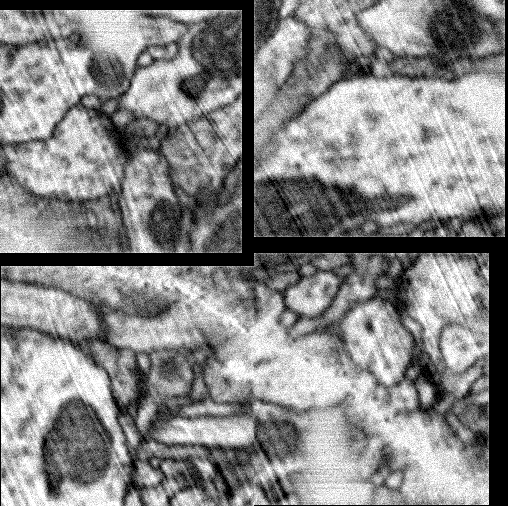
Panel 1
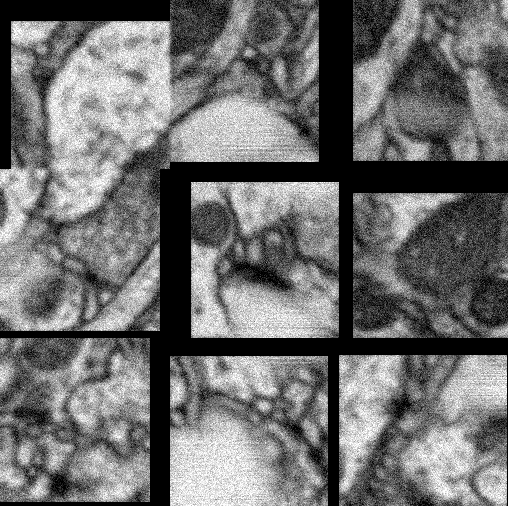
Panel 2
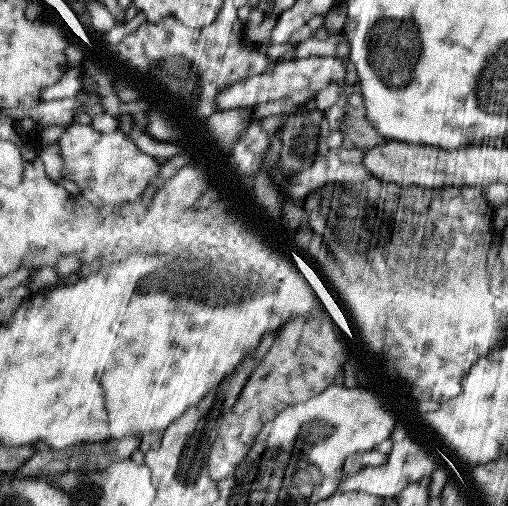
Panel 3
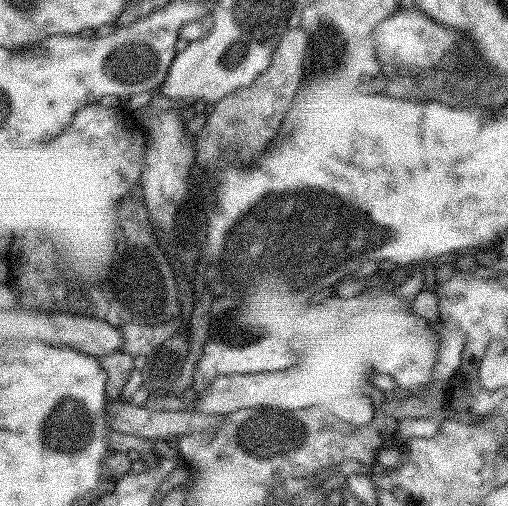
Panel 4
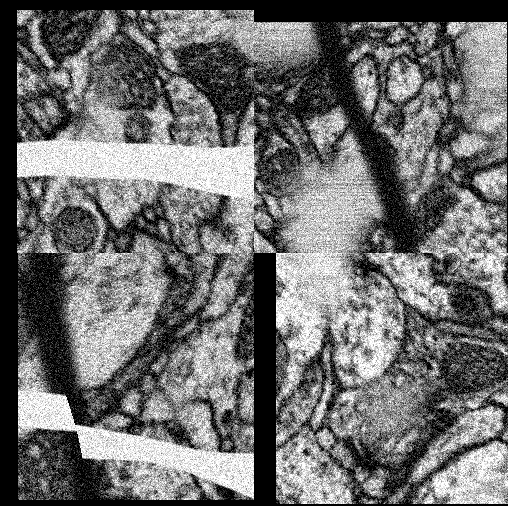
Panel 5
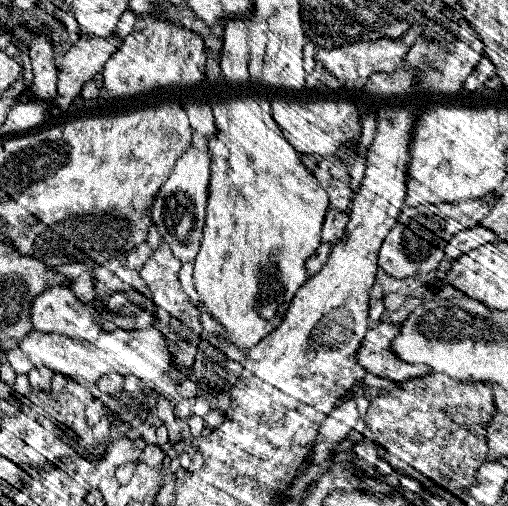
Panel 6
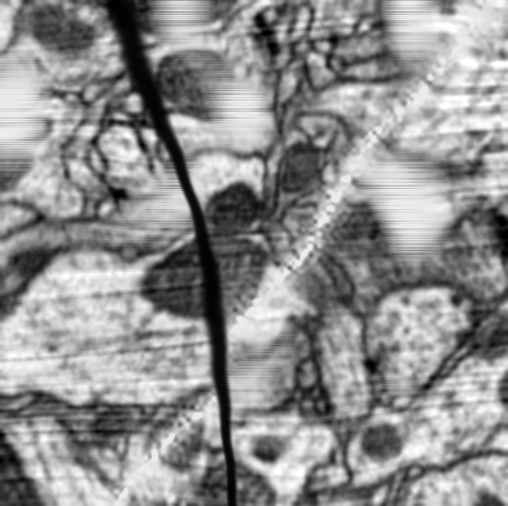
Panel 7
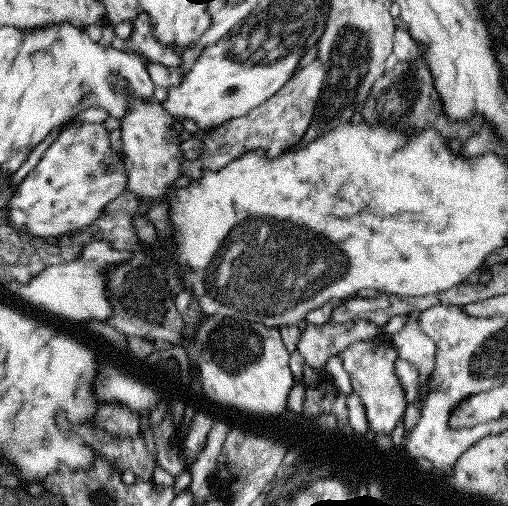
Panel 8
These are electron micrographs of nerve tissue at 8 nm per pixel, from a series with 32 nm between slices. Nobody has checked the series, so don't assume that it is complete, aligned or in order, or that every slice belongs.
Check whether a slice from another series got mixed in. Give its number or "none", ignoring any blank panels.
6

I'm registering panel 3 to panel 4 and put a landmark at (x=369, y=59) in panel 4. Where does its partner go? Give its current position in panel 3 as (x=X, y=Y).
(x=154, y=465)

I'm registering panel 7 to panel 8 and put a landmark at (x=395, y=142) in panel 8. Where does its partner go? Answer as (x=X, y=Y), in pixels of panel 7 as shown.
(x=109, y=396)

